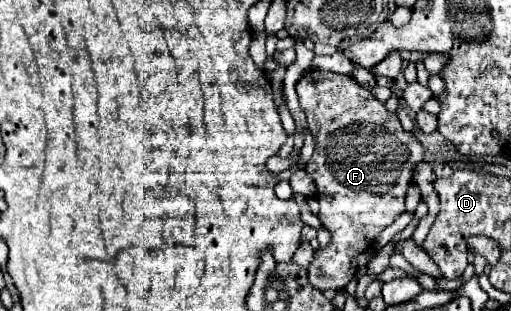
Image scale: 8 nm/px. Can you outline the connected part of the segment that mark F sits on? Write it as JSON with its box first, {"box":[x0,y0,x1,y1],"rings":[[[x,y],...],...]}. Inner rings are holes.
{"box":[296,69,424,289],"rings":[[[312,69],[302,75],[302,79],[296,83],[296,93],[300,107],[306,115],[308,129],[314,137],[314,155],[306,165],[308,175],[316,183],[316,199],[320,203],[318,219],[322,225],[330,231],[332,241],[326,249],[318,249],[314,253],[314,261],[308,267],[308,279],[310,283],[320,289],[340,289],[346,287],[356,269],[350,265],[350,261],[372,247],[372,241],[380,235],[384,227],[388,227],[402,211],[404,211],[404,197],[406,189],[412,181],[412,173],[416,163],[424,155],[424,147],[416,139],[414,133],[408,133],[402,129],[398,117],[372,95],[372,91],[364,89],[356,83],[350,75],[336,75],[330,71]]]}

